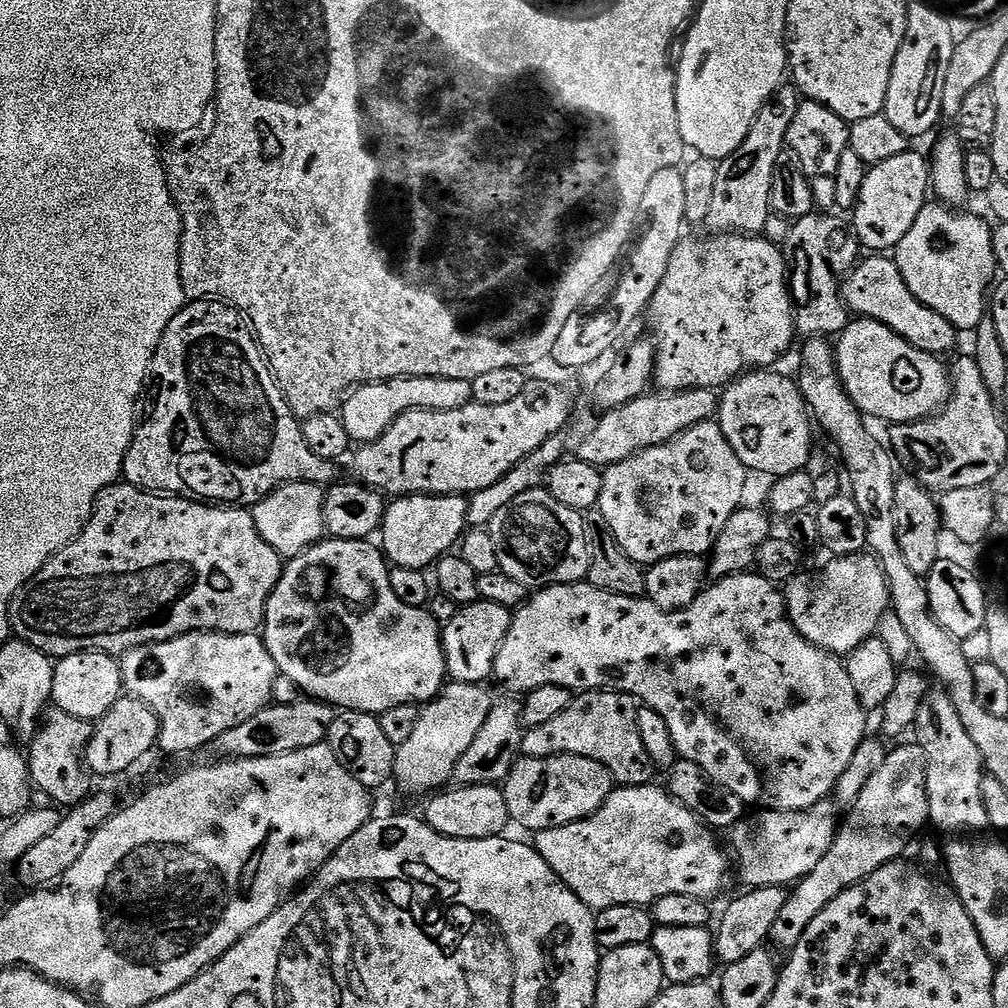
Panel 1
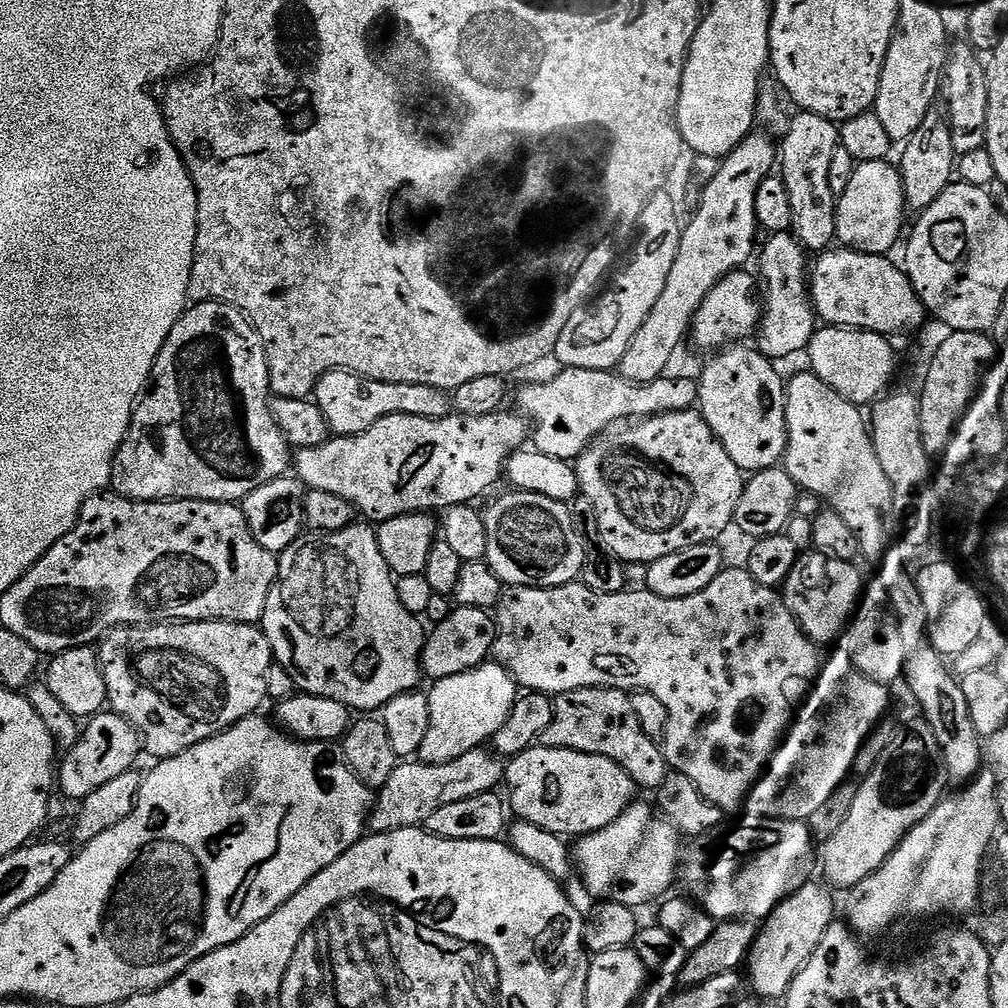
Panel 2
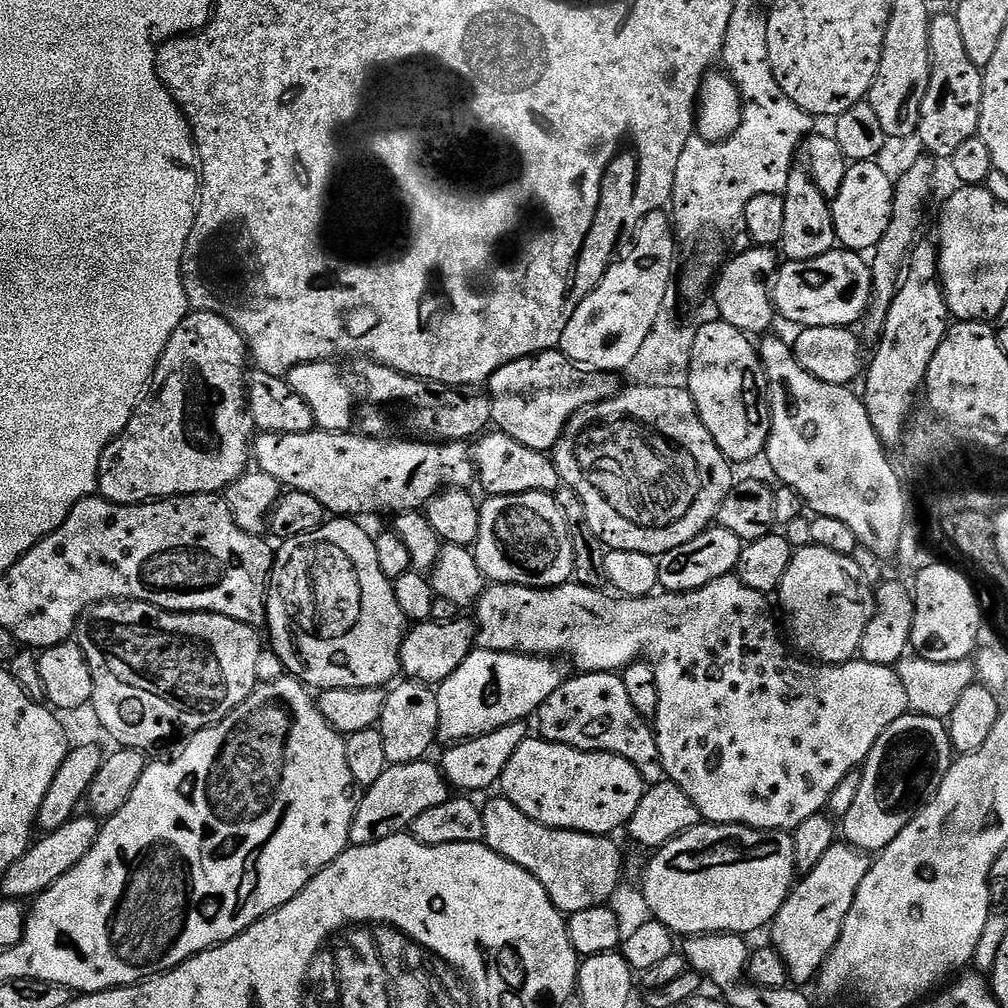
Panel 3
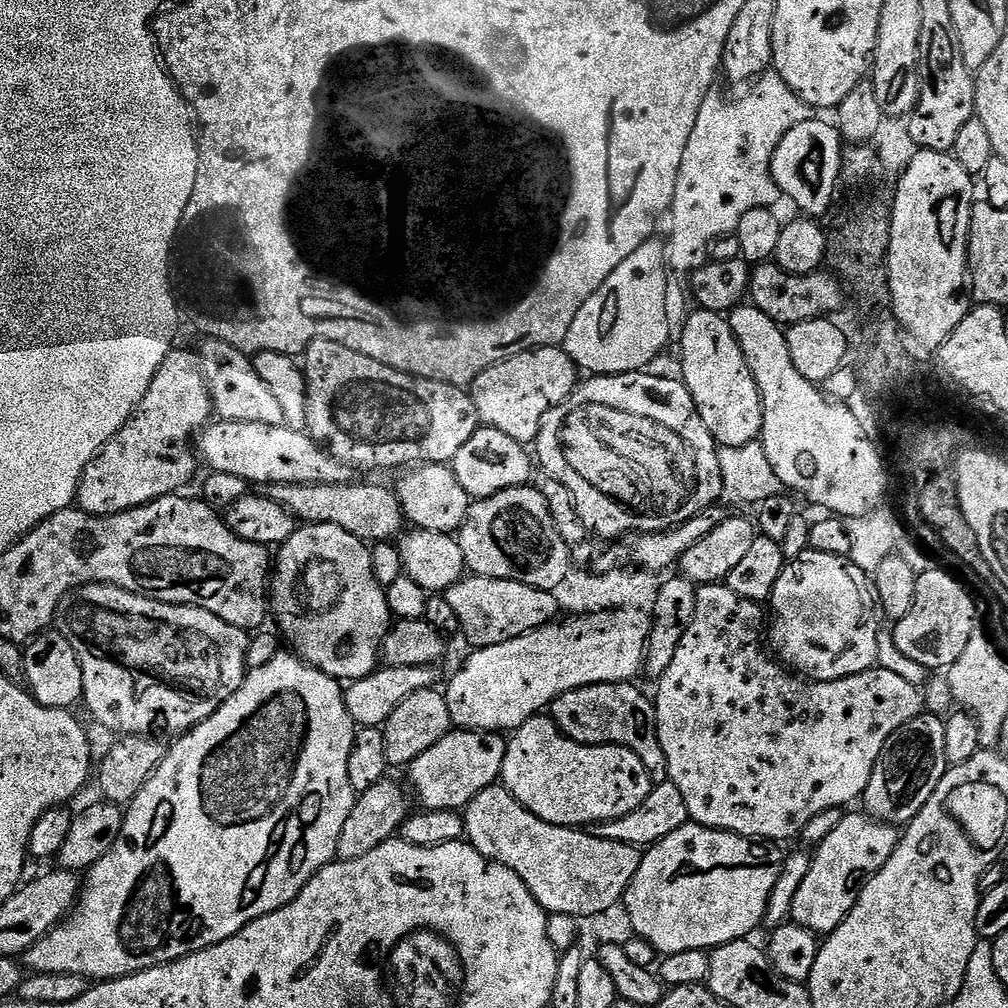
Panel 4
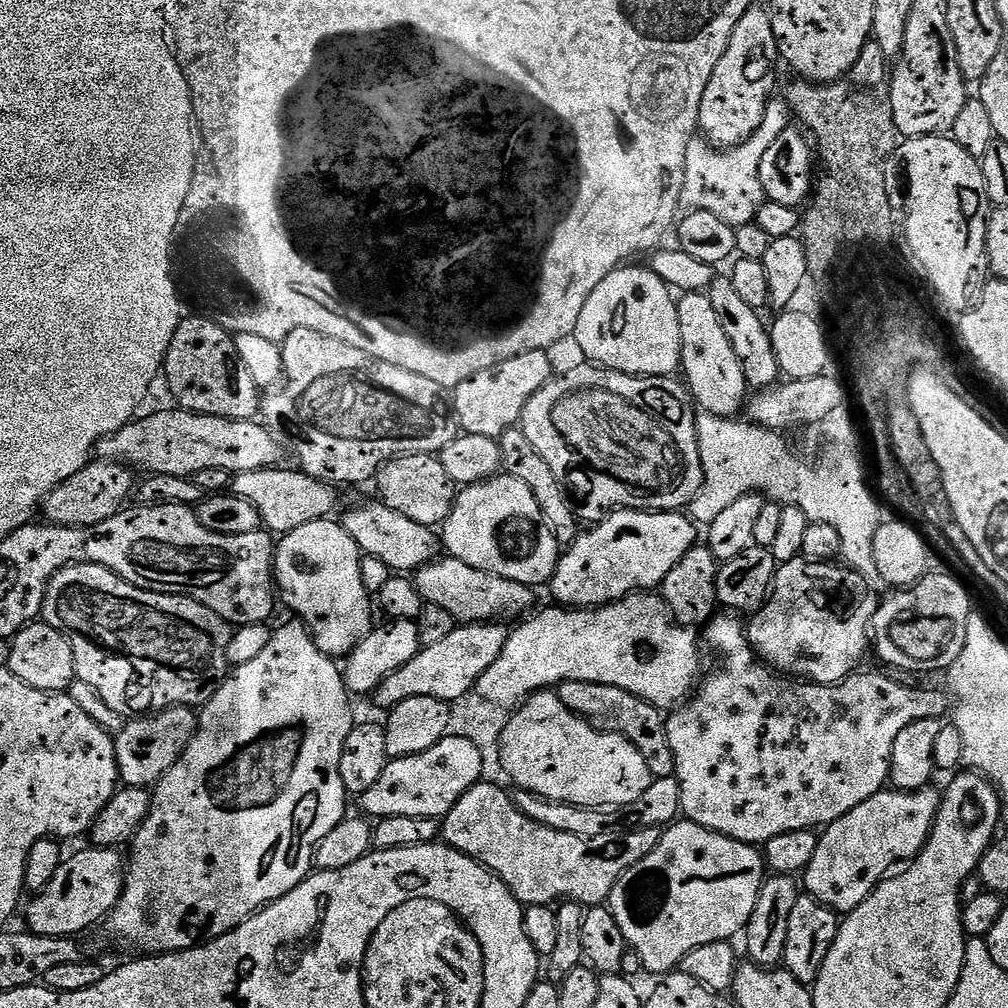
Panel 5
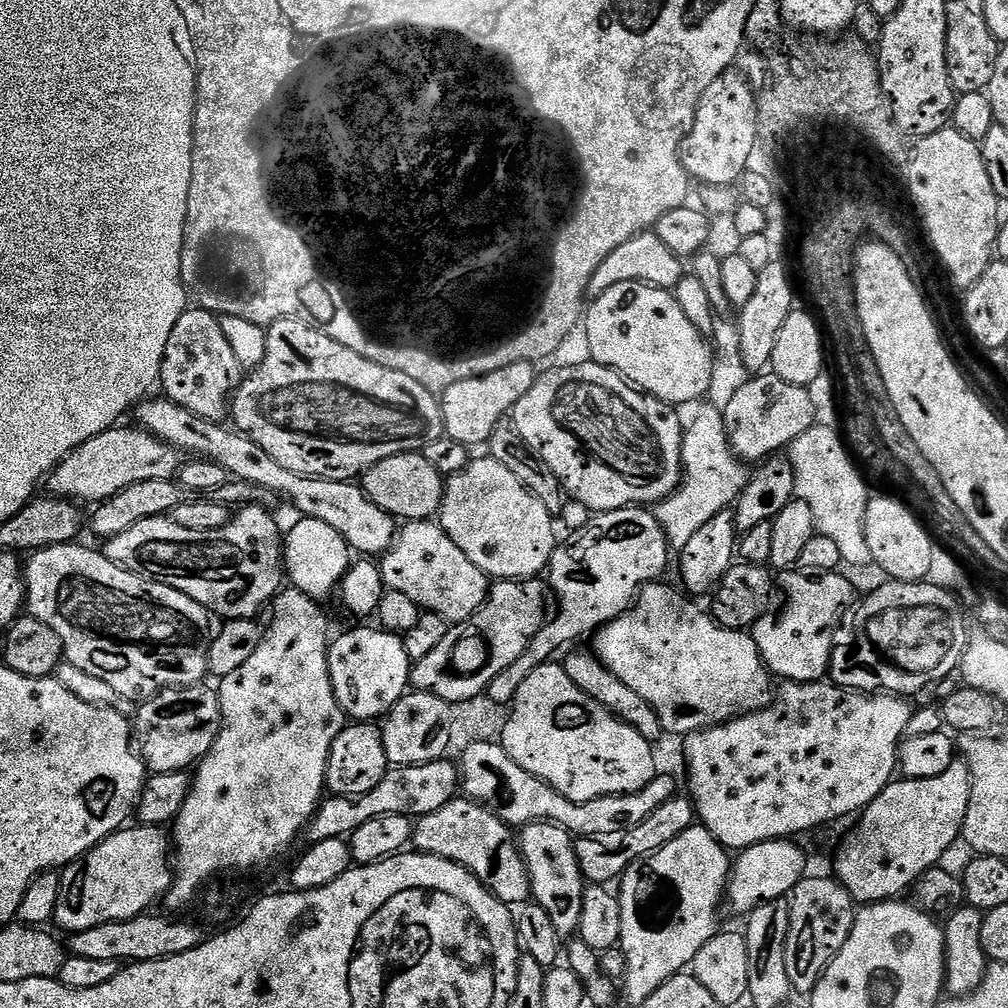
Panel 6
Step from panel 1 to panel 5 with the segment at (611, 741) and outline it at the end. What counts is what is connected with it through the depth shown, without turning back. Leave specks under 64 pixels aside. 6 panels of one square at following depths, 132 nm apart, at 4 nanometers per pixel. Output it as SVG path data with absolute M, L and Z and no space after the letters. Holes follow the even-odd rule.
M566 682L559 685L558 695L572 713L580 716L590 726L600 732L618 734L629 740L640 751L642 758L646 758L646 766L650 766L655 779L676 775L676 759L670 750L668 725L661 709L647 704L645 700L626 690L618 690L618 686L602 686L594 682Z

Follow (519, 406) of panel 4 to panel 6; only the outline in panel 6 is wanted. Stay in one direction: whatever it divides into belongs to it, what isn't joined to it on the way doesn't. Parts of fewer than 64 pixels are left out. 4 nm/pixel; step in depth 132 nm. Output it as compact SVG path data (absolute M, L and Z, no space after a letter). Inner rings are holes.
M514 362L514 366L502 366L502 370L493 372L494 380L489 380L486 376L475 376L448 387L440 396L445 433L452 440L462 442L469 448L483 445L490 438L494 426L498 426L498 422L502 422L512 408L518 406L519 400L529 392L530 386L534 386L537 375L535 363Z

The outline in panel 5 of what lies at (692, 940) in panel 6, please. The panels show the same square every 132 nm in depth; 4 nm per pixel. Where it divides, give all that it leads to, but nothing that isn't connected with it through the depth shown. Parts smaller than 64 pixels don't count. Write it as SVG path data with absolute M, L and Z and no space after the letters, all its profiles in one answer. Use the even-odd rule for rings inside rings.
M684 818L679 822L673 822L663 829L658 846L642 862L630 866L622 878L614 886L612 895L608 897L607 907L612 909L612 917L618 922L618 926L624 935L624 943L629 949L636 951L638 959L644 963L644 968L648 972L660 972L659 974L668 974L673 970L679 969L680 963L690 954L690 950L698 950L698 946L710 946L710 942L722 942L723 940L731 941L732 936L736 936L745 931L754 914L754 906L758 906L758 894L762 890L766 879L766 856L763 851L755 844L738 842L729 836L723 836L720 832L711 832L710 829L704 828L701 824L695 824L693 820Z

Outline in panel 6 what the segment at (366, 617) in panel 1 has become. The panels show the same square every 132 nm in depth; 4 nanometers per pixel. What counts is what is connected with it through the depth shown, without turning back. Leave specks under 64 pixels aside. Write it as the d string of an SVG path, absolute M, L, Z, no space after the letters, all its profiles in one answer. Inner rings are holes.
M297 519L292 529L287 529L282 540L284 550L284 571L291 587L302 594L311 596L317 602L324 602L328 595L339 589L340 582L348 572L354 560L354 553L348 547L346 538L334 530L334 526L326 526L326 522Z

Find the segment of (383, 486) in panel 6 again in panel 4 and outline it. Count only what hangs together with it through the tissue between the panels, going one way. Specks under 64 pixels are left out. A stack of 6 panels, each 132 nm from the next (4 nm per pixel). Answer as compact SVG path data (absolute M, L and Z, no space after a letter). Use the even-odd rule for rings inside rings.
M425 462L419 466L409 467L404 474L405 476L397 484L394 484L394 491L397 498L400 499L405 521L412 528L449 534L459 533L464 519L468 517L470 498L466 494L466 490L462 490L451 467L447 463Z

